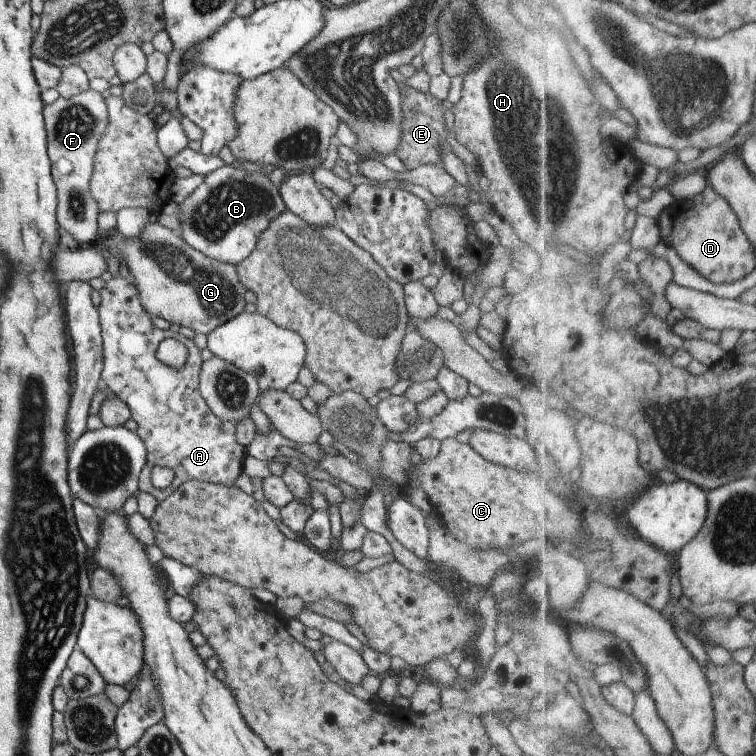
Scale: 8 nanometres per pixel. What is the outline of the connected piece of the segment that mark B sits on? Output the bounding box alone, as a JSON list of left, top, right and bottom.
[179,164,286,266]

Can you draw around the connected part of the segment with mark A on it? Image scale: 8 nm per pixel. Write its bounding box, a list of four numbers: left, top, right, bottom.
[97,277,245,502]

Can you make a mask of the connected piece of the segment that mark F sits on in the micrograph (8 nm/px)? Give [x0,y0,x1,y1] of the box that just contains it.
[43,89,107,246]

